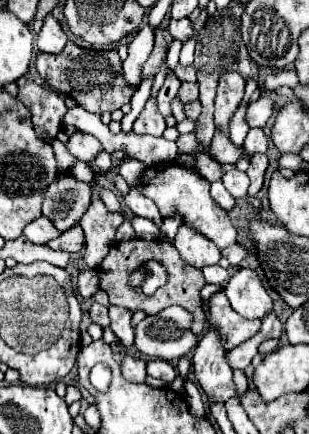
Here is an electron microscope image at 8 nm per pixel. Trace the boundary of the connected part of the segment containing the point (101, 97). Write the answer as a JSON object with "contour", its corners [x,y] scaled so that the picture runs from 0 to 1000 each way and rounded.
{"contour":[[[220,97],[207,120],[194,124],[123,120],[117,161],[149,198],[239,226],[252,244],[304,263],[362,258],[395,249],[401,240],[421,240],[427,217],[440,212],[440,203],[408,203],[408,189],[395,184],[395,138],[375,115],[285,115],[246,106],[239,97]]]}

